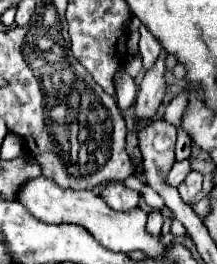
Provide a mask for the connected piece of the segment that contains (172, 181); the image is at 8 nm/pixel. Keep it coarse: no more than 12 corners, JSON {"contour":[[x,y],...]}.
{"contour":[[188,160],[176,162],[166,176],[170,186],[178,186],[190,174]]}

